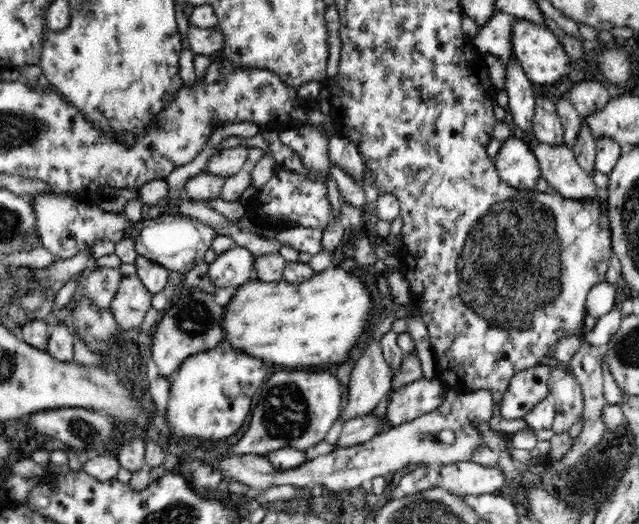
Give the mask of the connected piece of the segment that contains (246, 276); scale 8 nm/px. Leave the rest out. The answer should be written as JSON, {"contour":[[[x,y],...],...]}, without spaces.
{"contour":[[[232,246],[208,263],[207,275],[214,288],[233,288],[255,276],[253,255],[246,248]]]}

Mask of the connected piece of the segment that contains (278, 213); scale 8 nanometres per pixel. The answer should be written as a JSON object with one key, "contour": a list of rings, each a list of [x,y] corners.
{"contour":[[[279,167],[274,176],[260,189],[259,198],[246,207],[249,216],[270,216],[282,220],[285,224],[292,221],[298,222],[298,226],[318,226],[329,221],[330,208],[326,195],[327,185],[312,182],[303,173],[290,172]]]}

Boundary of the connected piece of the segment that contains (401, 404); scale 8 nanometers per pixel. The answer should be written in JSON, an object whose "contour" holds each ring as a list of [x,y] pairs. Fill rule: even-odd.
{"contour":[[[438,378],[418,379],[397,389],[390,389],[386,398],[385,418],[394,427],[436,410],[443,404],[445,386]]]}

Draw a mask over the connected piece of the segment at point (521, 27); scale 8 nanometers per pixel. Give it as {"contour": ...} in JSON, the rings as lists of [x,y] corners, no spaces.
{"contour":[[[515,17],[510,25],[509,39],[513,58],[520,63],[524,75],[533,84],[552,84],[560,80],[566,73],[572,72],[573,66],[568,61],[562,43],[550,28]]]}

